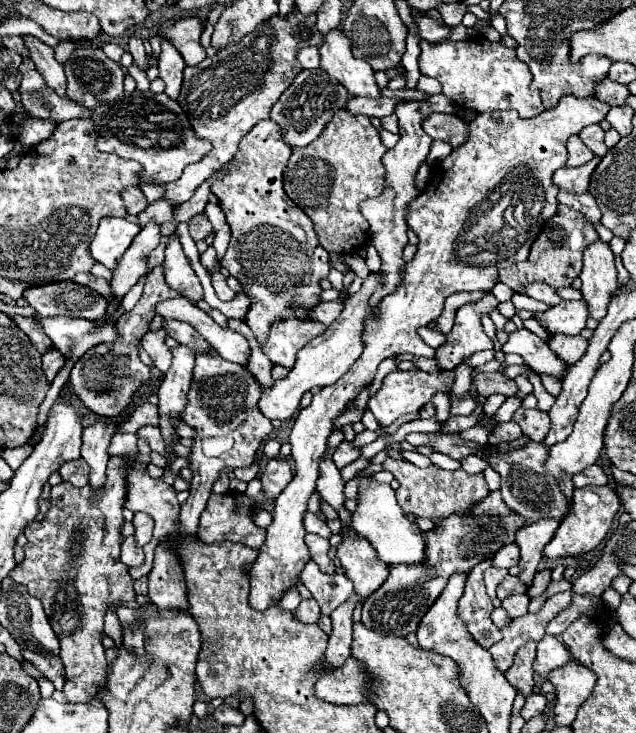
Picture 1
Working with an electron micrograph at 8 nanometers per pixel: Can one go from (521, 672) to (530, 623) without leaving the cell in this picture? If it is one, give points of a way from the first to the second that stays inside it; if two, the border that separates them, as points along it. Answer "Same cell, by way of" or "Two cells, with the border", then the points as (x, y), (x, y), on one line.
Two cells, with the border (504, 673), (513, 665), (515, 654), (517, 653), (517, 650), (519, 650), (519, 648), (522, 648), (525, 644), (528, 644), (529, 642), (537, 643)

